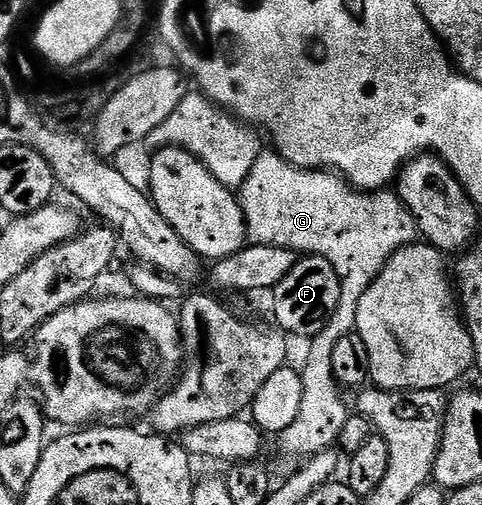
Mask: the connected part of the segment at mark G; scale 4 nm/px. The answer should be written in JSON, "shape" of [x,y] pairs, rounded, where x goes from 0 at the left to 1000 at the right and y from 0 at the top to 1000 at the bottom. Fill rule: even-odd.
{"shape":[[[571,299],[541,301],[510,362],[494,376],[494,396],[521,483],[585,489],[618,505],[676,513],[693,529],[710,568],[701,616],[693,616],[678,648],[645,669],[631,731],[620,733],[627,800],[618,830],[577,865],[602,903],[637,909],[689,889],[705,871],[726,810],[714,804],[716,780],[693,750],[693,717],[685,713],[693,687],[710,663],[737,653],[743,600],[751,600],[751,584],[759,584],[768,560],[784,552],[820,501],[865,475],[863,436],[820,380],[737,374],[695,339],[620,335]]]}

